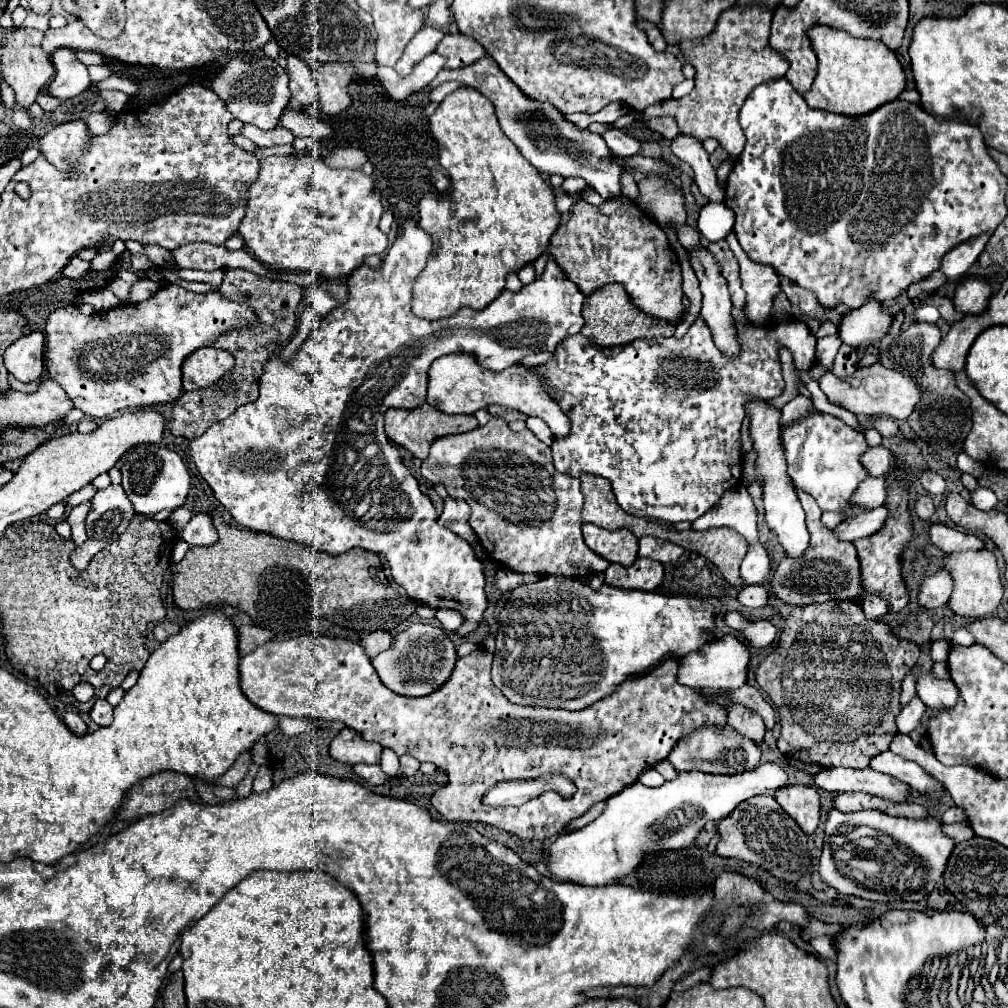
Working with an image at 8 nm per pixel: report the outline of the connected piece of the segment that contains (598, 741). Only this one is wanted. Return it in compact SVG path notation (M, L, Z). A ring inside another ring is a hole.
M303 634L303 636L297 636L297 638L283 640L283 642L267 642L267 644L259 646L255 652L251 652L251 654L247 654L247 656L241 658L241 662L239 662L239 672L241 672L241 688L243 688L245 696L247 696L251 702L255 702L261 710L267 710L267 712L277 714L277 716L291 716L291 718L339 720L339 722L343 722L345 726L349 726L349 728L361 732L363 738L367 738L367 740L371 740L371 742L379 742L383 748L391 748L397 756L409 754L409 756L417 758L419 762L433 762L433 764L437 764L439 768L443 768L443 770L447 772L447 776L449 776L449 782L433 794L431 804L433 804L433 808L435 808L445 820L451 820L451 822L483 822L483 824L491 824L491 826L497 826L497 828L501 828L501 830L505 830L505 832L511 832L511 834L515 834L515 836L519 836L519 838L523 838L523 840L545 840L545 838L549 838L551 834L559 834L559 832L565 828L565 824L567 824L569 820L577 818L579 814L585 814L593 804L597 804L597 802L601 802L601 800L605 800L605 798L609 798L609 796L615 796L615 794L621 792L625 786L637 782L637 778L639 778L639 774L641 774L643 770L653 768L655 764L659 764L661 760L665 760L665 758L671 754L671 750L679 744L681 738L691 736L695 730L699 730L699 728L703 728L703 726L719 726L719 728L727 726L727 712L729 712L727 708L729 708L731 704L741 704L741 706L749 708L749 710L755 710L755 712L763 718L767 730L773 730L773 726L775 726L775 710L771 708L771 704L761 696L761 692L759 692L755 686L745 684L745 686L739 688L739 690L725 690L725 692L719 692L719 696L717 696L715 700L709 700L709 702L707 702L707 700L703 698L701 690L697 690L697 688L687 688L687 686L679 684L679 680L677 680L679 660L677 660L677 658L667 658L667 660L663 660L663 664L657 664L657 666L651 668L649 672L639 674L639 676L631 676L629 680L625 680L623 684L619 684L619 686L615 688L615 692L609 694L607 698L603 698L603 700L599 700L599 702L595 702L595 704L591 704L591 706L587 706L587 708L583 708L583 710L575 710L575 712L569 712L569 710L551 710L551 708L541 708L541 706L531 708L531 706L517 706L517 704L511 704L511 702L501 694L501 690L491 682L491 654L485 652L485 650L475 650L473 654L459 658L459 664L455 666L455 672L451 674L451 680L449 680L443 688L439 688L439 692L433 692L431 696L423 696L423 698L407 698L407 696L403 698L403 696L395 694L395 692L391 692L389 688L385 688L383 682L379 680L375 668L371 666L369 658L365 656L363 648L361 648L357 642L349 640L349 638L329 638L329 636L319 636L319 634ZM549 772L557 772L557 774L561 774L561 776L567 776L567 778L577 786L577 794L575 794L573 798L568 798L567 800L567 798L564 798L561 794L557 794L557 792L543 792L541 796L537 796L537 798L533 798L533 800L529 800L529 802L525 802L525 804L521 804L521 806L497 806L497 808L495 808L495 806L485 806L485 804L483 804L483 794L485 794L489 788L493 788L495 784L503 782L503 780L513 780L513 778L539 778L539 776L549 774Z

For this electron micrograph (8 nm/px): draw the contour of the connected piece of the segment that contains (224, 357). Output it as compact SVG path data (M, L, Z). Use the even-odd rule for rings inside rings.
M199 348L183 362L183 388L197 390L215 384L221 376L231 372L233 356L217 348Z

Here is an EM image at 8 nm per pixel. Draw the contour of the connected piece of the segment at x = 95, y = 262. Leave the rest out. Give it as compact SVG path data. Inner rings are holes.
M111 250L99 252L99 254L91 260L91 270L95 270L95 272L105 272L105 270L111 270L111 268L115 266L115 262L117 262L117 256L115 256Z

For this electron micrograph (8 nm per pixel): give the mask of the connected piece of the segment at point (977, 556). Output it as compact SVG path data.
M975 550L975 552L959 552L959 554L947 554L943 568L951 570L955 588L953 596L949 600L949 608L965 618L985 618L989 616L1003 598L1003 584L1001 584L1001 572L997 566L997 558L989 550Z

